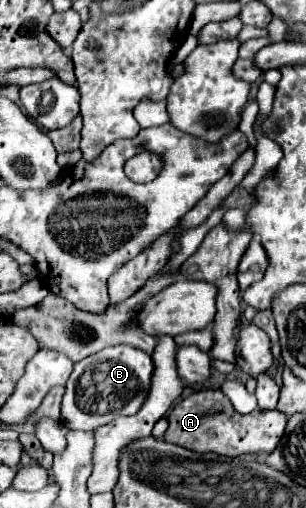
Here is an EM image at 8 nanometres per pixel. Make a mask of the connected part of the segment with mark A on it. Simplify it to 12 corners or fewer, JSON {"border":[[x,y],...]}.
{"border":[[196,391],[162,439],[228,457],[274,451],[286,415],[242,415],[222,391]]}

